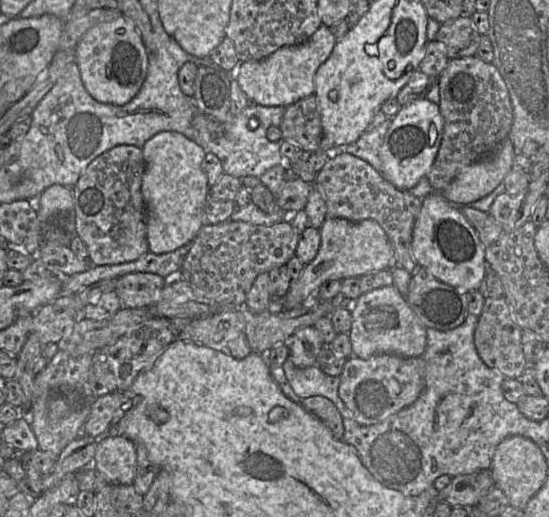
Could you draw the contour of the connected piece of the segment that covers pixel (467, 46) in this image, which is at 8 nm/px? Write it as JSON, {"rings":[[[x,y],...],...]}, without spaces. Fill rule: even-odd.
{"rings":[[[469,16],[459,17],[442,23],[436,34],[436,41],[443,45],[449,59],[474,56],[481,35]]]}

